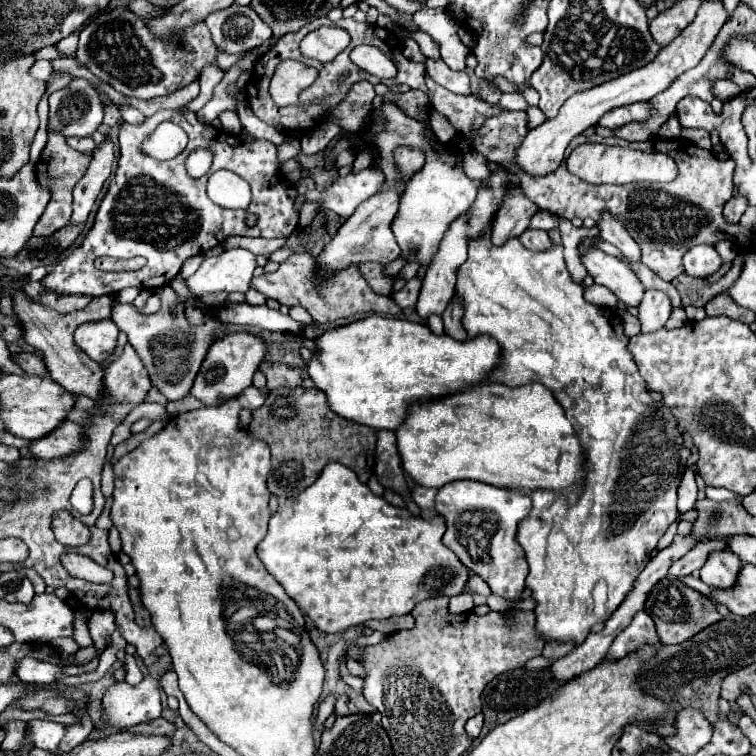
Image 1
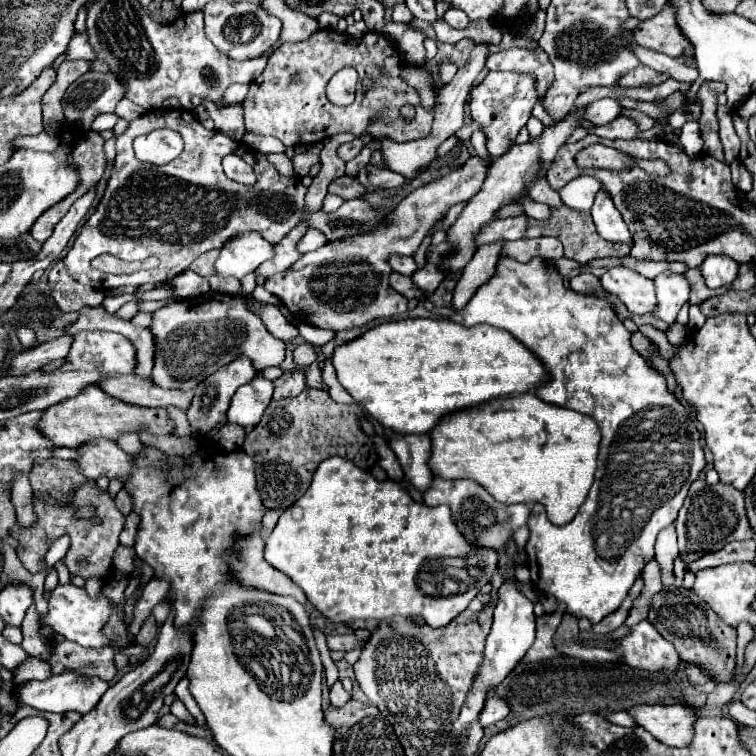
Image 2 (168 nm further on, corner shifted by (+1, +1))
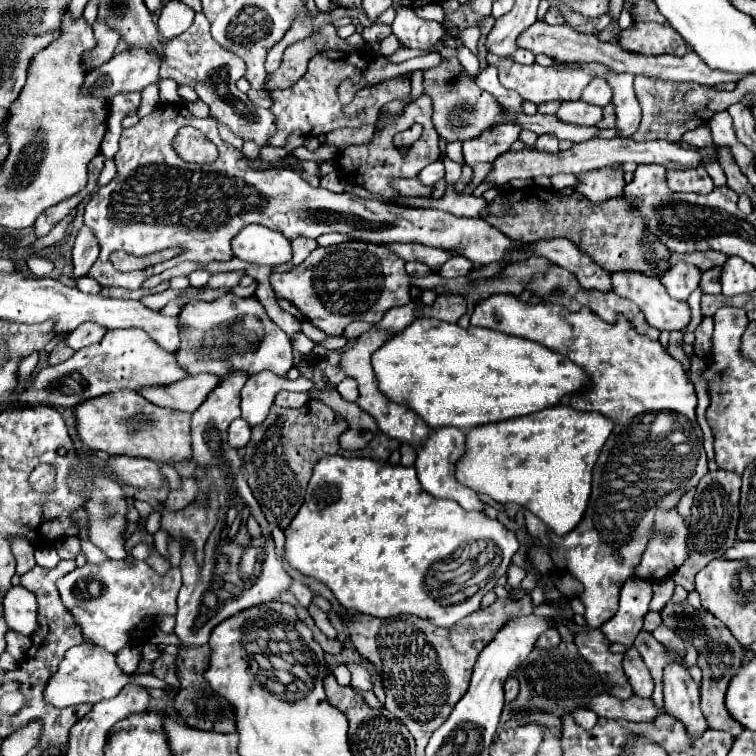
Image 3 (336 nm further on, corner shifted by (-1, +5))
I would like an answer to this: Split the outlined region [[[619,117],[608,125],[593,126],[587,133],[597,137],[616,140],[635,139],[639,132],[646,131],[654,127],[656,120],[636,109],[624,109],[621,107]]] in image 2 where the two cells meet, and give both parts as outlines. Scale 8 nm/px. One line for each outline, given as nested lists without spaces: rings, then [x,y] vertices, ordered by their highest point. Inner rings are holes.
[[[621,107],[619,116],[631,118],[639,128],[639,132],[646,131],[654,127],[656,120],[636,109],[624,109]]]
[[[619,116],[614,121],[608,123],[608,125],[593,126],[591,129],[588,129],[587,133],[607,140],[631,140],[639,135],[639,128],[637,123],[631,118]]]

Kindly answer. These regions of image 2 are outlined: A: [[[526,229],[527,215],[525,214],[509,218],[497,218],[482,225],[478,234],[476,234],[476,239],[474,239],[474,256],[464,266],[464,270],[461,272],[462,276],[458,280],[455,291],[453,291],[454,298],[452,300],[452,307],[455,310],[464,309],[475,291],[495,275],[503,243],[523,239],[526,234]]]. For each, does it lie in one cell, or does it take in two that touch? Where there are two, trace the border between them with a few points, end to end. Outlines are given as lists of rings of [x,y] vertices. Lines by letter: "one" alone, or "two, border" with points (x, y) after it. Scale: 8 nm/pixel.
A: two, border (503, 242), (483, 243), (475, 250)

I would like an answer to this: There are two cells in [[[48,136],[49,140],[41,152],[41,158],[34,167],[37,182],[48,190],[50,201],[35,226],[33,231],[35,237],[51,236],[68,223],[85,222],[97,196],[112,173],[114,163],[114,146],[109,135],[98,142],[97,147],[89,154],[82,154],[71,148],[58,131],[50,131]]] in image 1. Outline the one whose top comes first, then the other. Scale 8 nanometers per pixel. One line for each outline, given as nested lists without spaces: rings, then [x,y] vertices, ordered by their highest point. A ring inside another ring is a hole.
[[[50,131],[48,136],[49,140],[41,152],[41,158],[39,158],[39,162],[34,167],[37,182],[42,188],[48,190],[50,201],[35,226],[33,231],[35,237],[51,236],[70,223],[71,215],[73,215],[73,188],[75,183],[86,174],[92,158],[92,153],[82,154],[82,152],[71,148],[64,136],[59,134],[58,131]]]
[[[105,136],[92,150],[92,158],[86,174],[75,183],[72,191],[73,215],[70,223],[85,222],[100,195],[114,163],[114,150],[111,136]]]

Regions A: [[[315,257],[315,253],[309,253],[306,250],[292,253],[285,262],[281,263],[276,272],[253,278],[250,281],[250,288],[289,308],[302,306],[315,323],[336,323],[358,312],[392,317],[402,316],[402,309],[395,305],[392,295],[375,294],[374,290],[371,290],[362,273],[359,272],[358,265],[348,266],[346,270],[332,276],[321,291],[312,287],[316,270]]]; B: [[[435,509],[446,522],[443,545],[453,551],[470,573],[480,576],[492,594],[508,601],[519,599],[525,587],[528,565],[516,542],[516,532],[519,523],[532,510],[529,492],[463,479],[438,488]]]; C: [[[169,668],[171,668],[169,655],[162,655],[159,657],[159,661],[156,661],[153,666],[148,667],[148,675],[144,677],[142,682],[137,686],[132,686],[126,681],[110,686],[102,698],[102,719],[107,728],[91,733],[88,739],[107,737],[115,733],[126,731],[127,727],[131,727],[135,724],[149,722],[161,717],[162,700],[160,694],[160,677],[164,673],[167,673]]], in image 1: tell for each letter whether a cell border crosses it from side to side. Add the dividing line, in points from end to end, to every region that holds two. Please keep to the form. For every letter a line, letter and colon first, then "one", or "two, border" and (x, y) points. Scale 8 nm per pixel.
A: one
B: one
C: one

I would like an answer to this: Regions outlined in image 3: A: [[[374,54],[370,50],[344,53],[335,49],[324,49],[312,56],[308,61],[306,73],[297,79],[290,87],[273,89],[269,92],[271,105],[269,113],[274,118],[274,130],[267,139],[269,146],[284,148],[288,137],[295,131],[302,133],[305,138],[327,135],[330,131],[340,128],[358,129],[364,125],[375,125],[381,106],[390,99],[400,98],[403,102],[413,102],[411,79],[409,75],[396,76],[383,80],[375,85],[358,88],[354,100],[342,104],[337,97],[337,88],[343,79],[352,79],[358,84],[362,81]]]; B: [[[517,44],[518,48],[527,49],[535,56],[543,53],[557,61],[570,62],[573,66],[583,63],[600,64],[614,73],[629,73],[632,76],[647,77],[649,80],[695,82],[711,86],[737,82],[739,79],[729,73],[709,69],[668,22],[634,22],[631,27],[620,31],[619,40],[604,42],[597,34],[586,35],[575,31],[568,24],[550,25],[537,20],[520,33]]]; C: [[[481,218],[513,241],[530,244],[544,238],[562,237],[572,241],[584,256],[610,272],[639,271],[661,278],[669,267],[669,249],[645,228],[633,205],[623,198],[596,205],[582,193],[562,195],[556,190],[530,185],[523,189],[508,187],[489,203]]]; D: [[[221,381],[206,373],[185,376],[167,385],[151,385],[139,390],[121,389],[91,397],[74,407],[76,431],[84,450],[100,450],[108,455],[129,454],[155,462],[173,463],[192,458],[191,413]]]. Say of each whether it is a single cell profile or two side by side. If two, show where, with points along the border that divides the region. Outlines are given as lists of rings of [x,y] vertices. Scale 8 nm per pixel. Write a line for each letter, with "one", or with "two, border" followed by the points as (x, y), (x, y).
A: one
B: two, border (617, 41), (623, 48), (633, 52), (650, 54), (669, 53), (683, 55), (689, 48)
C: one
D: two, border (138, 390), (145, 398), (159, 406), (176, 408), (190, 414)

